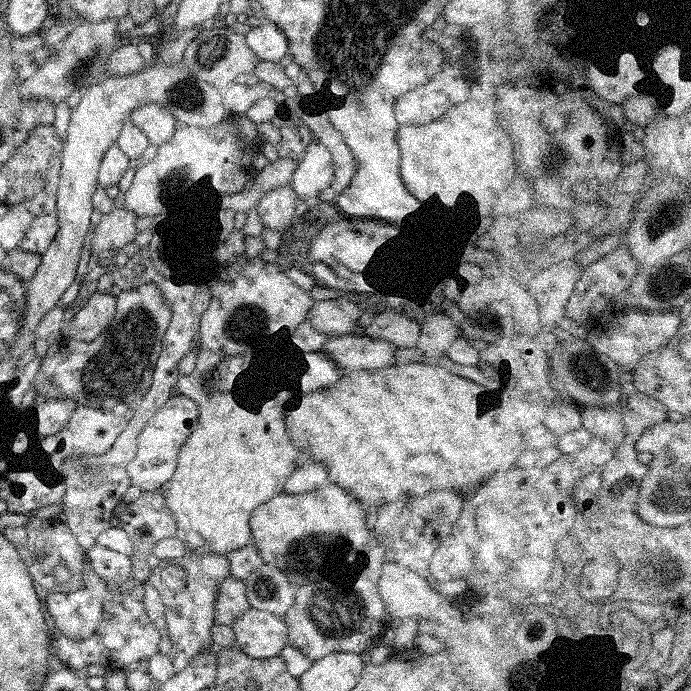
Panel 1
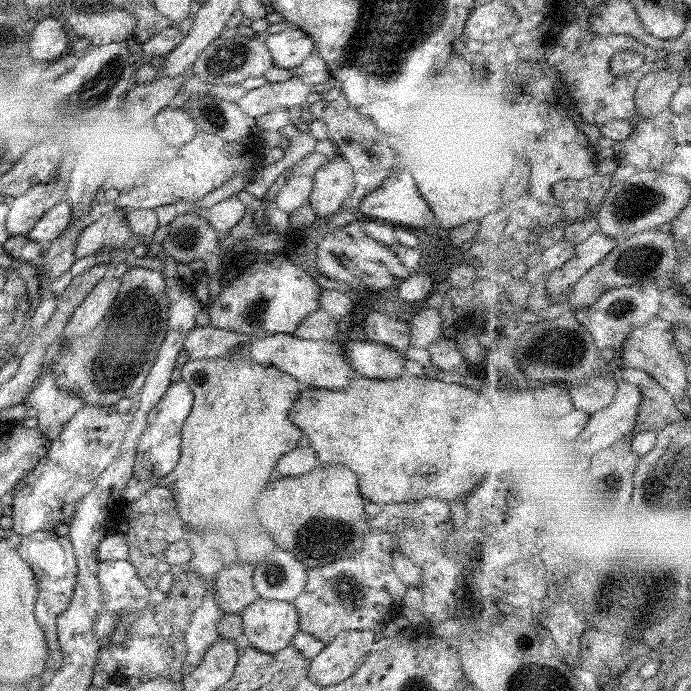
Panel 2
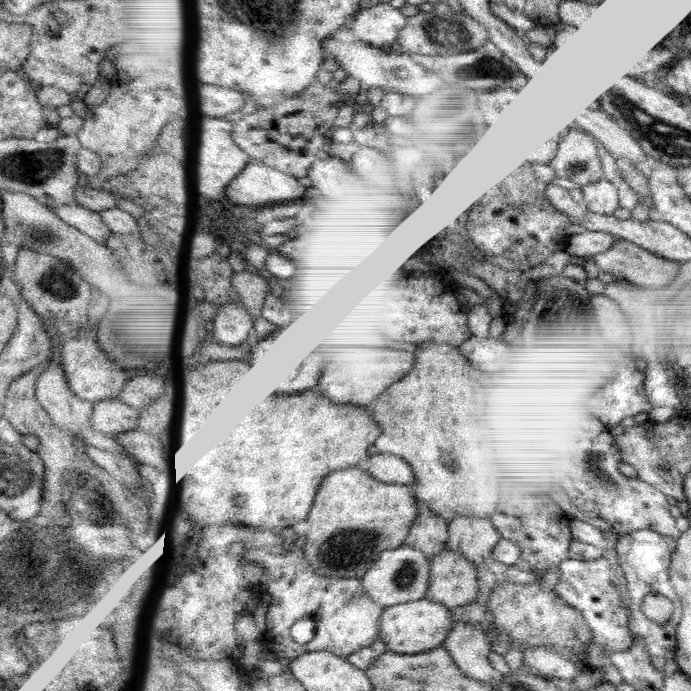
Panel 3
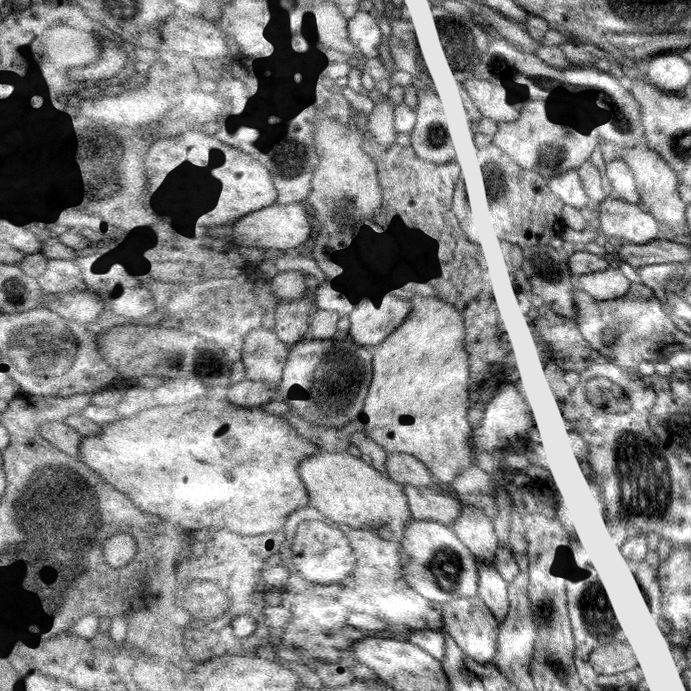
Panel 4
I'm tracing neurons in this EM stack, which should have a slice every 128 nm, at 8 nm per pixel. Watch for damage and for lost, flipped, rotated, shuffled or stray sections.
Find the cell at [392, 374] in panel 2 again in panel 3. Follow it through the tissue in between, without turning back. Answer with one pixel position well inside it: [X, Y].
[304, 372]

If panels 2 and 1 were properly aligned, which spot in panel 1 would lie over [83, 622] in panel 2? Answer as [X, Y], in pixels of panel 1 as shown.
[78, 606]

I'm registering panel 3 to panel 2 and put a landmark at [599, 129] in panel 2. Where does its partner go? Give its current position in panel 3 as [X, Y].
[76, 100]

